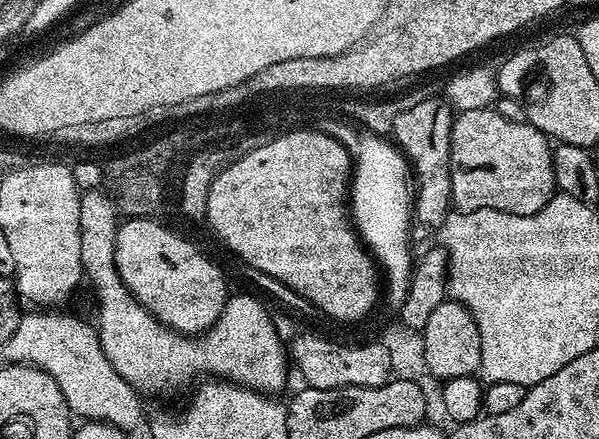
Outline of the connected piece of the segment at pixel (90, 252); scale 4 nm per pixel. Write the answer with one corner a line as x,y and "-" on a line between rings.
103,189
86,190
81,193
78,224
82,236
82,264
86,282
87,285
88,282
92,285
92,290
96,293
94,325
100,336
102,352
106,352
106,360
114,364
118,376
122,376
122,380
129,382
137,392
143,392
145,395
166,394
170,390
178,390
188,385
192,378
199,379
201,376
231,380
237,386
248,386
269,396
275,395
277,393
275,390
280,390
287,384
288,370
290,374
290,354
286,349
286,342
280,339
267,308
258,299
251,298
248,294
233,293
222,308
218,320
209,330
204,331
202,337
177,334
175,330
162,325
122,284
122,276
118,276
116,271
118,213

